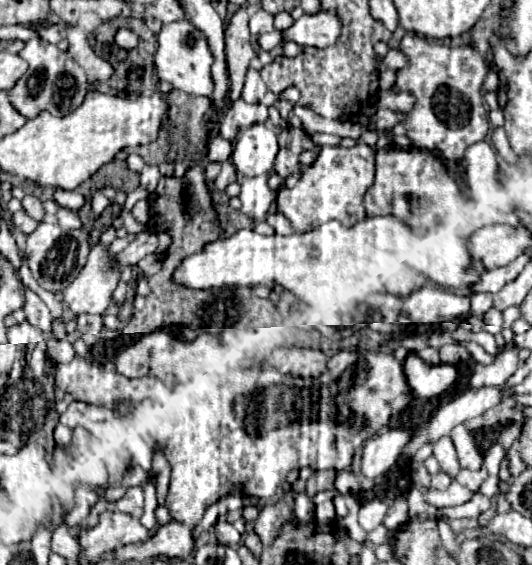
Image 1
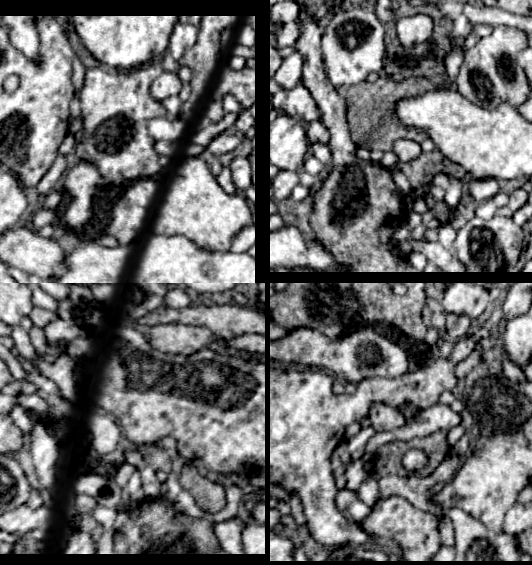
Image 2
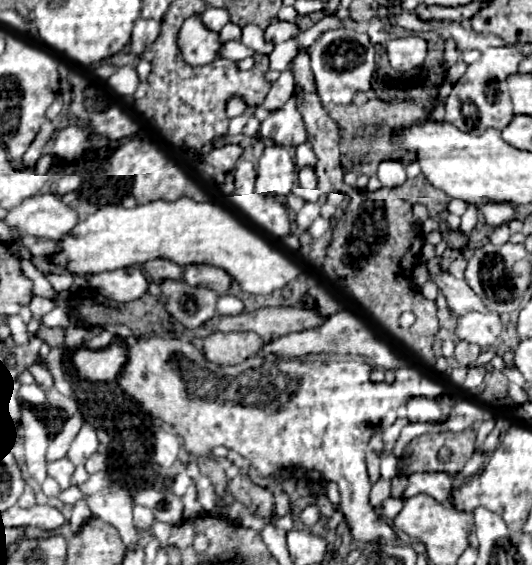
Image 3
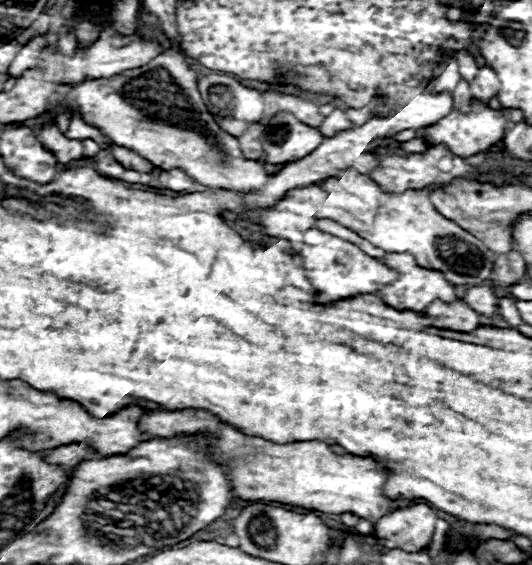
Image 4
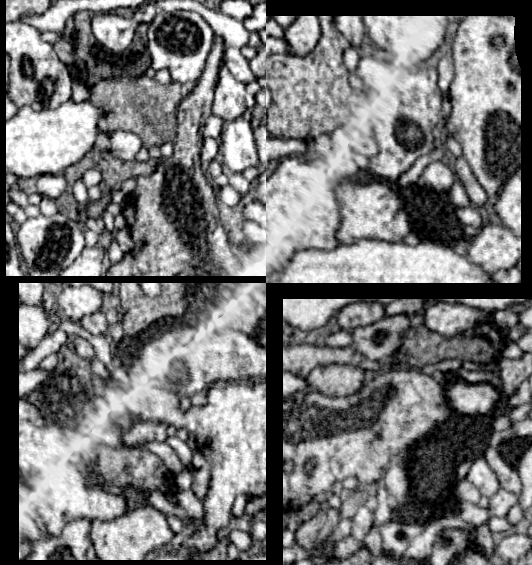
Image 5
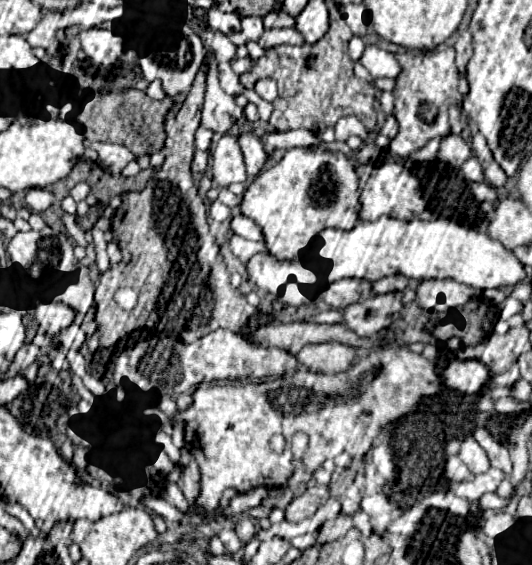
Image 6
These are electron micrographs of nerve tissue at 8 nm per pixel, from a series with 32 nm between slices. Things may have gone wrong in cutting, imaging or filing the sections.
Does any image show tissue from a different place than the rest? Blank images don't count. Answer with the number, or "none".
4

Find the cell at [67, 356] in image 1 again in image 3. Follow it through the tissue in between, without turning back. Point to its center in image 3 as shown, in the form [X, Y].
[476, 377]

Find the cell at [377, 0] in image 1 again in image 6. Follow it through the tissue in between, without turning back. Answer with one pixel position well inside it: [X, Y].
[356, 16]

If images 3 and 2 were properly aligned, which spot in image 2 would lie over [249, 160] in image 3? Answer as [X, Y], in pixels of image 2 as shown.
[245, 153]

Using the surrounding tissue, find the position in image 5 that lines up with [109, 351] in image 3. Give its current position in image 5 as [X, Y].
[458, 385]

